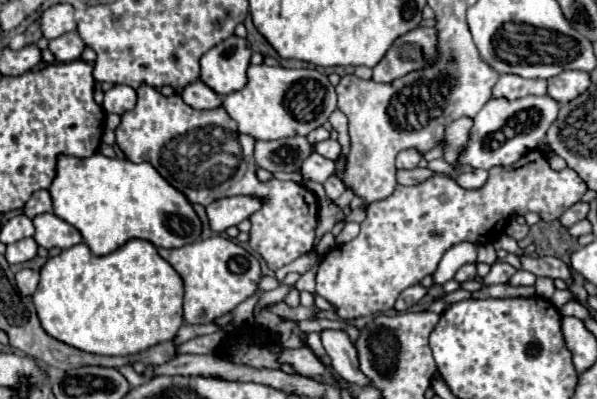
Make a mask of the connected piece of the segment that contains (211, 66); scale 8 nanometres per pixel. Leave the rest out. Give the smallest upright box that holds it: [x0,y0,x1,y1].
[200,37,252,95]

